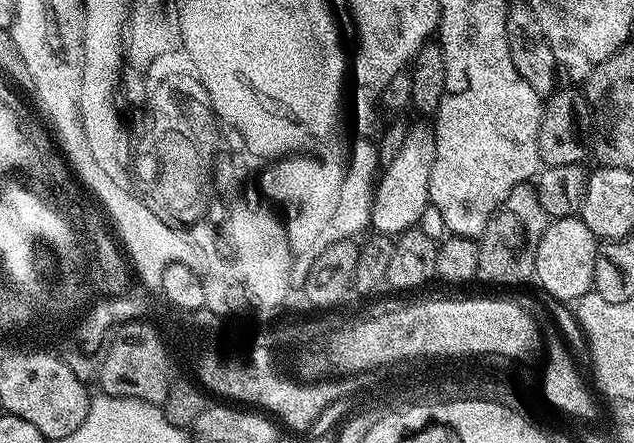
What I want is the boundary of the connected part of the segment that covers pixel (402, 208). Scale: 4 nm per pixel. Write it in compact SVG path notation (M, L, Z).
M413 125L409 130L403 148L395 159L387 162L376 180L373 190L373 210L369 216L372 228L378 233L400 235L407 229L414 228L423 211L431 204L429 184L431 167L435 167L437 158L437 134L425 125Z

